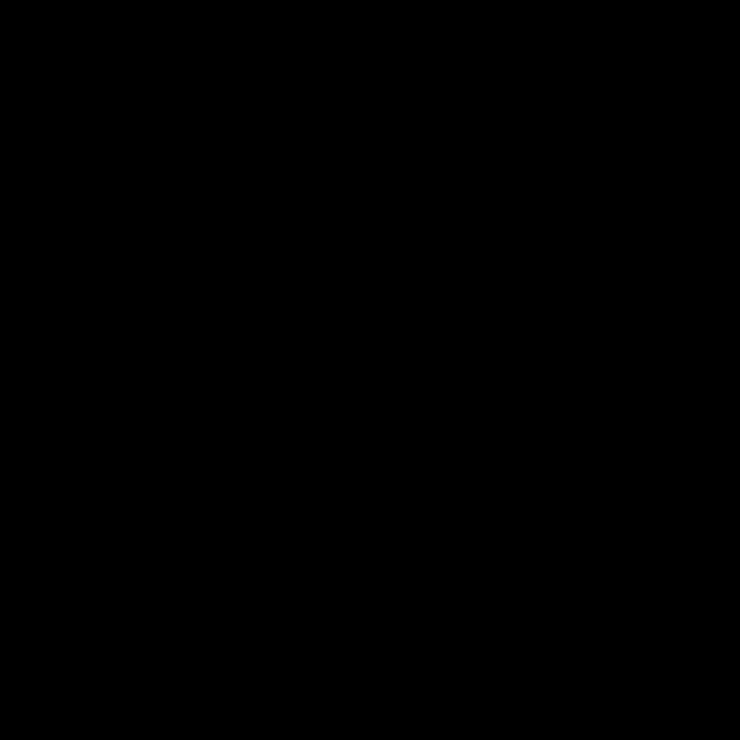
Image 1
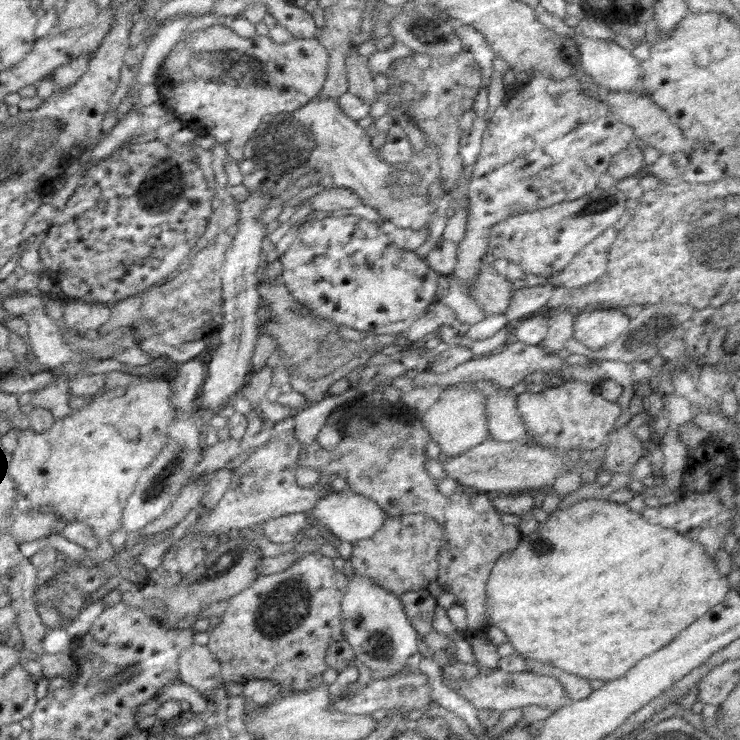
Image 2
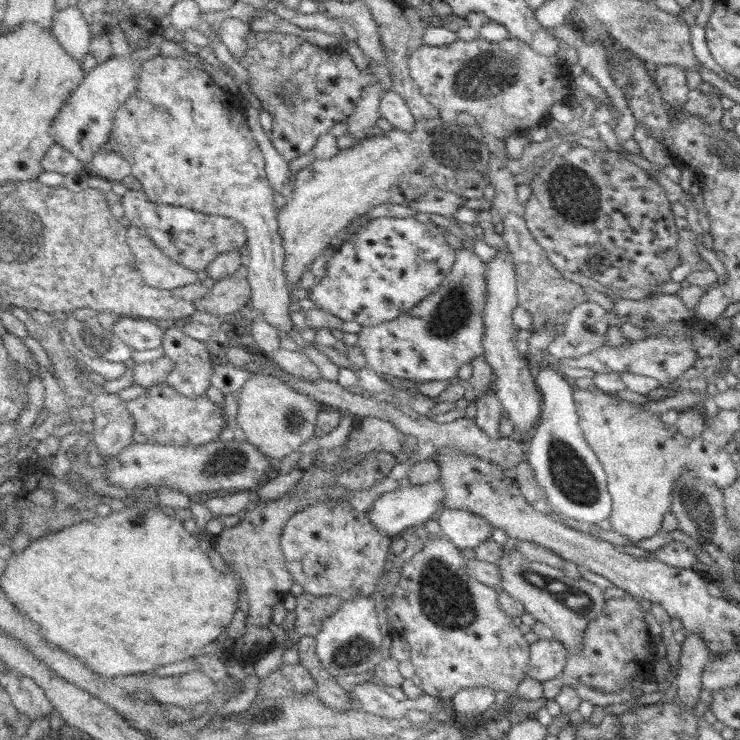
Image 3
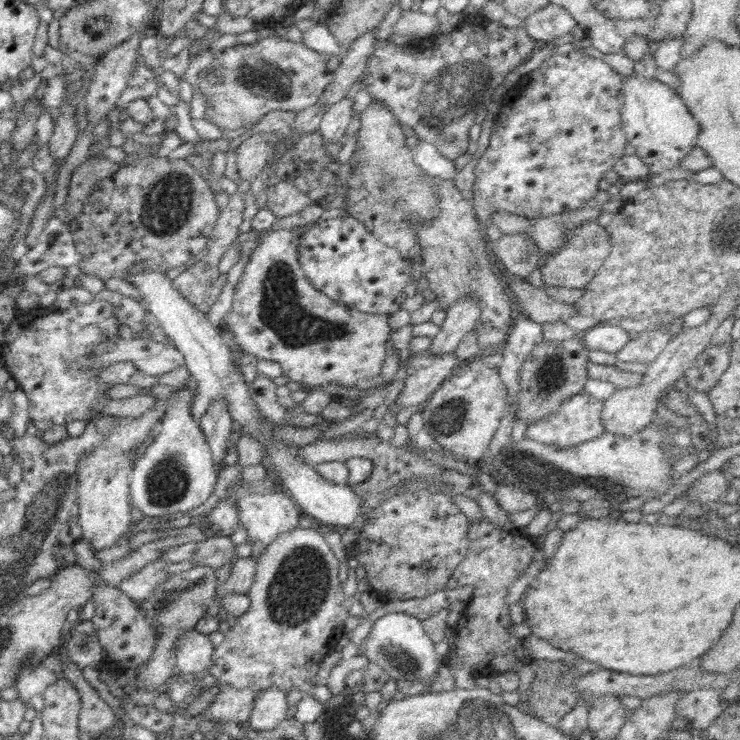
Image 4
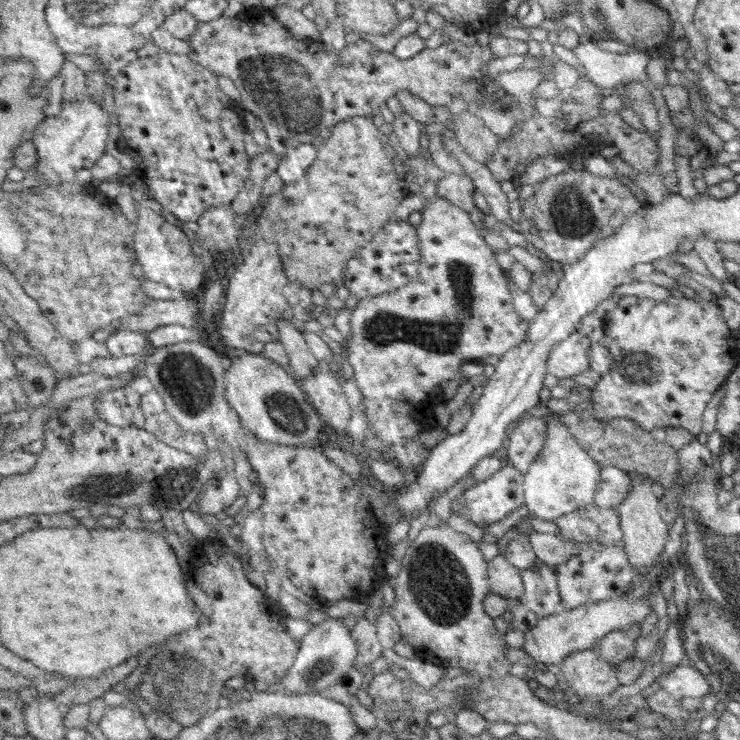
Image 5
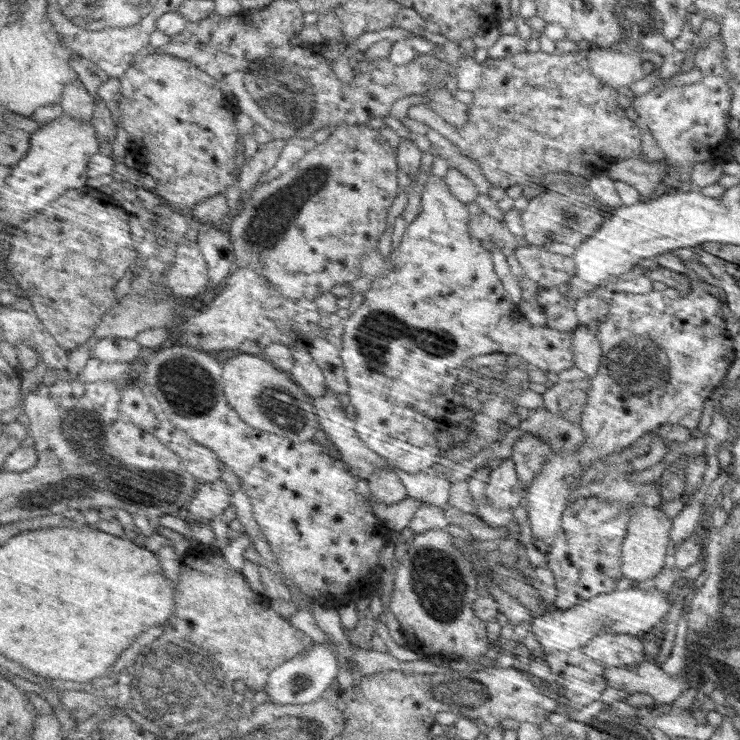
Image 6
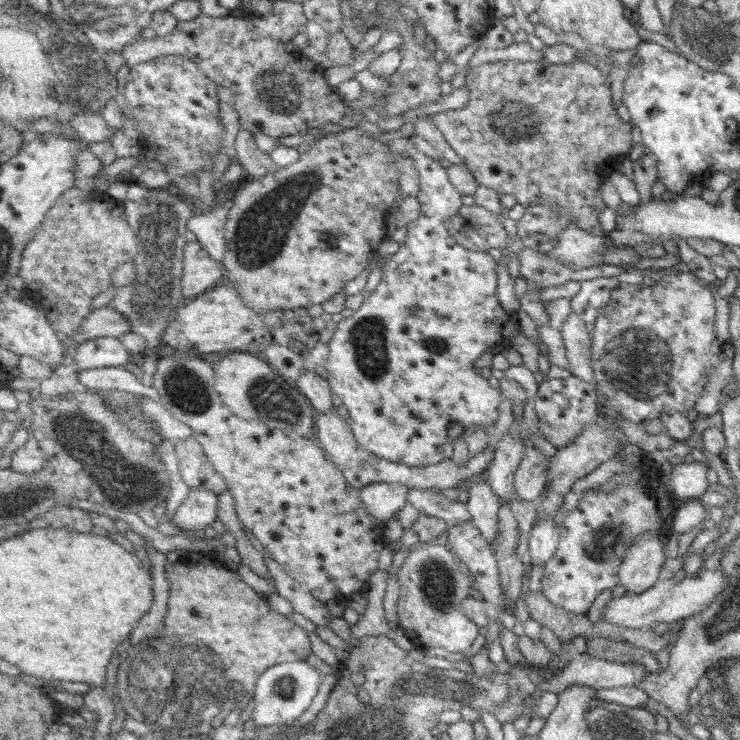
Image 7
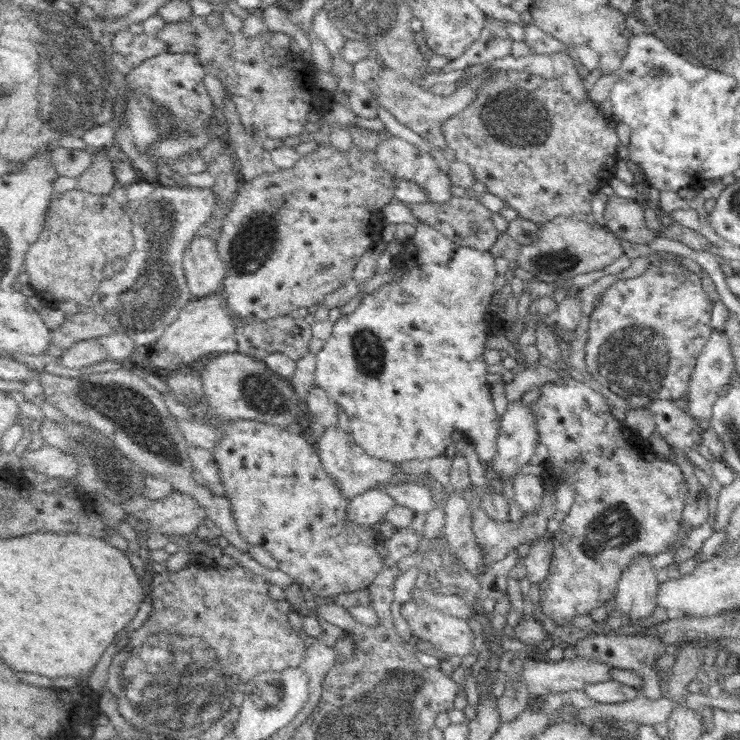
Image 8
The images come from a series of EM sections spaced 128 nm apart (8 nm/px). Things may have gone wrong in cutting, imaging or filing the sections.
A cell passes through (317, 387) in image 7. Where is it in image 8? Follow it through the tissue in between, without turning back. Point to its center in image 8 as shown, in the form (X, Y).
(323, 408)

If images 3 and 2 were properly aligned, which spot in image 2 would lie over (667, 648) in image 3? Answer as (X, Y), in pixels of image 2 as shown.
(72, 648)

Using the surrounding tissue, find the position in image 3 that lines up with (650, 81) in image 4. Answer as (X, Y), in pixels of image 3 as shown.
(89, 81)

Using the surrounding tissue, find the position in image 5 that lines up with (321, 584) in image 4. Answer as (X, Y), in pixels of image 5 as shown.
(418, 584)

